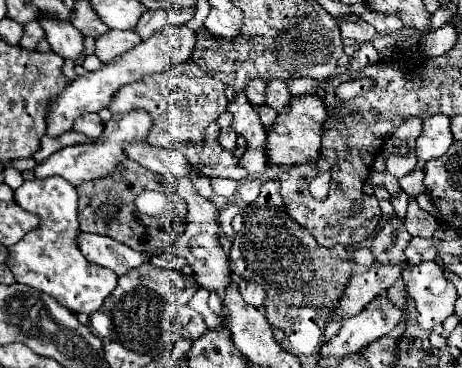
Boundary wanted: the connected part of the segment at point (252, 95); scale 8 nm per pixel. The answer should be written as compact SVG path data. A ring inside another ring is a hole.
M255 79L255 81L251 81L247 87L245 87L245 95L247 95L247 99L249 99L249 103L253 105L253 107L261 107L263 105L263 81L259 81L259 79Z

